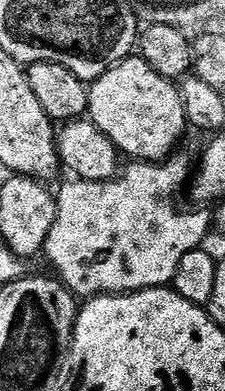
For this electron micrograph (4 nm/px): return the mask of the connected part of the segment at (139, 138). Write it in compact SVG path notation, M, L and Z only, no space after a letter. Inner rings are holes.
M129 55L116 65L111 65L97 81L91 82L88 90L87 116L116 145L125 158L138 161L161 162L172 156L176 145L189 128L179 88L171 80L154 71L150 63L140 55Z

